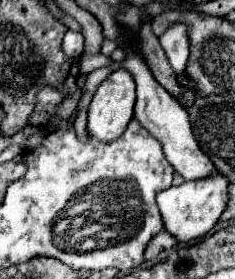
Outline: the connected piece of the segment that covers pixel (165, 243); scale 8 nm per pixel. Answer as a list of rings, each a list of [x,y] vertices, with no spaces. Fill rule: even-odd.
[[[162,230],[162,232],[154,238],[154,242],[148,244],[146,260],[154,260],[162,250],[170,250],[170,248],[174,248],[176,244],[178,244],[178,240],[176,240],[168,230]]]

